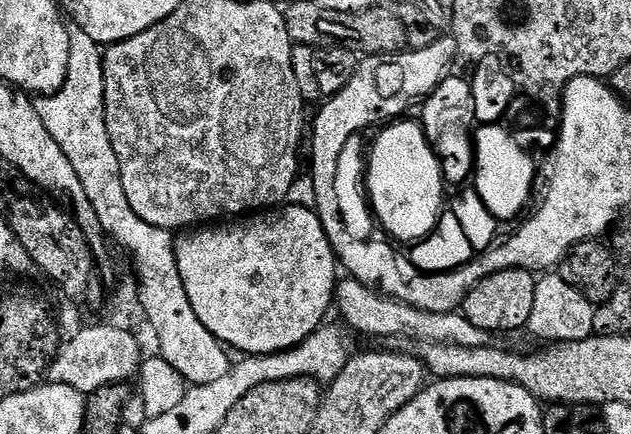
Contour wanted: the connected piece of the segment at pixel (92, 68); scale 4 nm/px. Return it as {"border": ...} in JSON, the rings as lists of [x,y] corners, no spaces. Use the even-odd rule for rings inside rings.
{"border":[[[80,30],[74,31],[69,38],[69,73],[65,79],[65,85],[62,86],[57,92],[51,96],[42,96],[36,101],[36,106],[40,118],[43,120],[43,125],[46,126],[47,131],[51,133],[52,138],[55,138],[59,146],[62,147],[64,154],[75,168],[76,174],[79,176],[79,181],[83,184],[83,188],[87,192],[87,198],[90,199],[91,206],[94,207],[95,214],[98,215],[98,220],[101,223],[101,228],[105,235],[112,241],[117,240],[132,256],[135,262],[135,266],[138,270],[136,277],[139,283],[140,300],[149,316],[149,320],[152,323],[161,345],[161,357],[165,359],[181,376],[185,379],[188,385],[207,385],[208,383],[217,382],[220,378],[223,378],[227,374],[231,367],[231,359],[229,360],[226,347],[221,342],[214,338],[209,330],[201,321],[199,321],[198,315],[195,314],[194,307],[191,306],[191,300],[187,298],[187,290],[183,287],[182,278],[179,275],[177,250],[176,250],[176,237],[174,233],[168,228],[156,228],[151,226],[147,222],[143,222],[143,218],[139,218],[139,214],[135,214],[135,210],[131,210],[131,202],[127,202],[127,190],[123,190],[123,182],[121,181],[121,171],[119,170],[119,162],[117,161],[117,155],[115,150],[111,146],[111,138],[109,137],[109,131],[107,130],[107,118],[105,117],[105,62],[103,59],[102,45],[95,43],[91,38],[87,38],[87,34],[83,34]]]}

